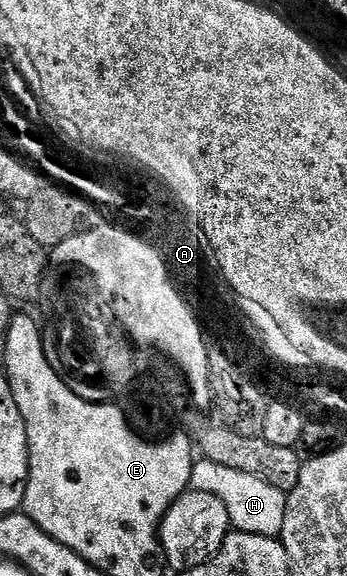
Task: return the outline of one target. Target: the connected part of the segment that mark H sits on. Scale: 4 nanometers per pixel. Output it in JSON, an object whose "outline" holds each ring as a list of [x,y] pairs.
{"outline":[[[199,458],[192,469],[190,487],[195,491],[215,495],[220,501],[224,501],[230,514],[230,522],[237,530],[257,535],[281,536],[287,492],[268,485],[268,481],[260,481],[260,477],[252,477],[252,473],[224,469],[224,465],[216,465],[216,461]]]}

